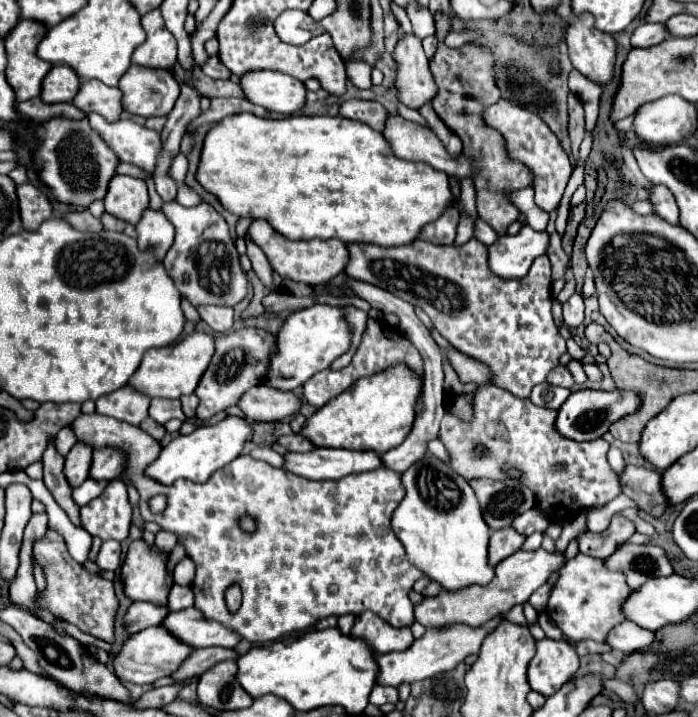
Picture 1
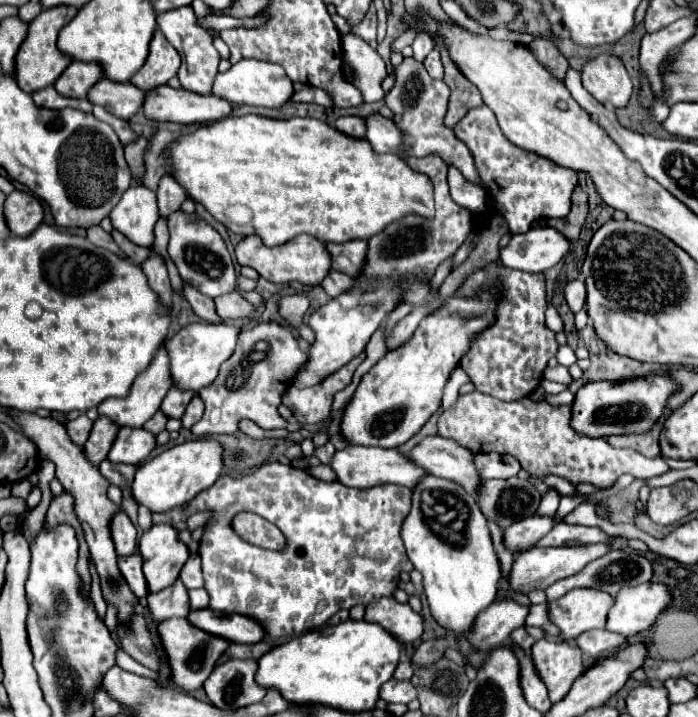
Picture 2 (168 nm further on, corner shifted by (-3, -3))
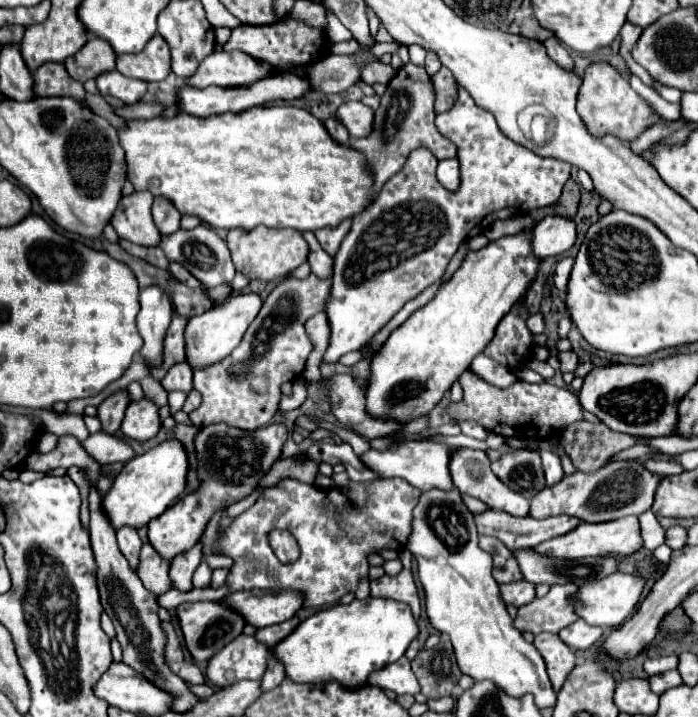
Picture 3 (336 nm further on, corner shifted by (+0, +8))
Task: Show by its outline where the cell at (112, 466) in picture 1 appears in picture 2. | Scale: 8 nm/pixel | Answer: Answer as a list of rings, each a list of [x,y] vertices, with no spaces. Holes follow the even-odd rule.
[[[122,427],[108,451],[108,461],[110,463],[128,463],[128,465],[138,465],[146,461],[150,451],[156,447],[156,439],[152,433],[144,429],[132,429],[132,427]]]

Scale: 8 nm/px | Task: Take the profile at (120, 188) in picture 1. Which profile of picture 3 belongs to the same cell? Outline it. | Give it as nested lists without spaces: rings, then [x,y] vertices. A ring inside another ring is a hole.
[[[133,192],[131,196],[123,196],[111,220],[119,238],[147,248],[159,246],[161,234],[153,224],[151,206],[153,196],[149,196],[149,192]]]

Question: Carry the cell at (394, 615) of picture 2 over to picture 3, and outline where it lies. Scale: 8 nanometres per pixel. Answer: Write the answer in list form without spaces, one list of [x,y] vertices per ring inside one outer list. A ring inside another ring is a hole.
[[[407,548],[399,550],[399,560],[403,562],[403,570],[397,576],[383,576],[379,580],[371,580],[371,596],[375,598],[393,598],[407,602],[413,610],[413,616],[419,618],[419,592],[411,572],[411,552]]]

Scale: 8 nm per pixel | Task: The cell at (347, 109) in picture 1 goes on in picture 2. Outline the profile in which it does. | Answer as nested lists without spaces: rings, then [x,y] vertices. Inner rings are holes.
[[[354,115],[338,117],[336,129],[340,129],[346,135],[352,135],[352,137],[364,137],[366,135],[366,119],[364,117],[354,117]]]

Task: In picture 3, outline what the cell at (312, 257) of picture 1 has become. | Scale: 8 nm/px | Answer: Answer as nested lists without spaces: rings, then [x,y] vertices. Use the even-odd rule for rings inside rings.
[[[257,226],[249,232],[241,228],[233,228],[227,234],[227,246],[231,250],[231,258],[235,268],[245,274],[249,280],[261,280],[261,282],[273,282],[289,276],[297,266],[301,266],[307,260],[307,248],[305,240],[297,230],[277,230],[267,226]]]

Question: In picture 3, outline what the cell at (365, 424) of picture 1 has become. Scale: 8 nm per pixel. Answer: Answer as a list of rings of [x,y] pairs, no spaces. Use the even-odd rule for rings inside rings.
[[[523,230],[513,236],[503,236],[489,242],[477,252],[469,252],[461,262],[459,270],[443,284],[437,296],[415,314],[411,314],[385,342],[385,346],[373,356],[371,362],[371,380],[367,384],[367,410],[369,414],[383,418],[391,416],[401,422],[415,420],[423,414],[429,414],[451,384],[469,368],[471,360],[485,350],[485,344],[491,342],[497,324],[501,318],[525,296],[527,288],[537,278],[539,260],[531,248],[531,232]]]

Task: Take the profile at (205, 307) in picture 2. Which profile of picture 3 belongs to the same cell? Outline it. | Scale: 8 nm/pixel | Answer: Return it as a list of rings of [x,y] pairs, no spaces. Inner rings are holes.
[[[171,262],[171,264],[169,264],[169,272],[171,272],[177,280],[181,280],[183,284],[187,284],[189,288],[199,288],[199,286],[201,286],[201,284],[199,284],[181,264],[177,264],[177,262]]]

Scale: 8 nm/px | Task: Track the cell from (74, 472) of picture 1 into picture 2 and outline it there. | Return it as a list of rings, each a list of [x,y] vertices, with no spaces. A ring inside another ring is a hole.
[[[98,417],[98,419],[94,421],[94,427],[92,427],[92,431],[90,431],[90,437],[88,437],[88,441],[84,443],[84,455],[86,455],[86,459],[88,459],[94,467],[98,467],[98,465],[106,459],[108,449],[112,447],[118,429],[120,429],[120,427],[118,427],[116,423],[112,423],[110,419],[106,419],[106,417]]]

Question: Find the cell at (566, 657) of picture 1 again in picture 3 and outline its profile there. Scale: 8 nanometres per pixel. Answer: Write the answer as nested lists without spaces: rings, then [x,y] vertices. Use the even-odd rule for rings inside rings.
[[[537,634],[533,644],[547,664],[547,674],[555,692],[559,692],[567,674],[575,668],[575,652],[565,646],[565,642],[559,640],[557,634]]]

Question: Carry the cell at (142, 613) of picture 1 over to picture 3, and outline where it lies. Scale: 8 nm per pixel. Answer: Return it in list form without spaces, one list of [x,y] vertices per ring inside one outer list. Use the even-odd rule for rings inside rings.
[[[197,542],[193,548],[181,552],[179,556],[173,558],[171,562],[171,580],[173,580],[173,588],[179,588],[183,592],[191,590],[193,584],[191,584],[191,576],[193,572],[197,570],[197,566],[201,564],[203,560],[203,544]]]

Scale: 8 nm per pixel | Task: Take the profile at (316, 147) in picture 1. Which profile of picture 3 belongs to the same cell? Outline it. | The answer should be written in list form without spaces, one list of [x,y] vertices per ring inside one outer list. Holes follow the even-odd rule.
[[[255,106],[239,114],[207,118],[181,112],[173,118],[127,120],[125,128],[119,130],[119,144],[125,150],[127,180],[133,182],[135,190],[149,190],[155,198],[167,198],[181,214],[197,216],[211,228],[251,230],[263,224],[315,232],[361,214],[373,196],[373,178],[365,172],[365,160],[353,148],[333,144],[325,126],[307,110],[295,106]]]

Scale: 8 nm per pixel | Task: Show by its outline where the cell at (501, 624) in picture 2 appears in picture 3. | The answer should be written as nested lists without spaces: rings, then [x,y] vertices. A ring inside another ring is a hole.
[[[517,580],[517,582],[509,582],[509,584],[501,584],[501,598],[505,604],[513,604],[513,606],[523,606],[529,604],[535,598],[535,584],[529,584],[525,580]]]

